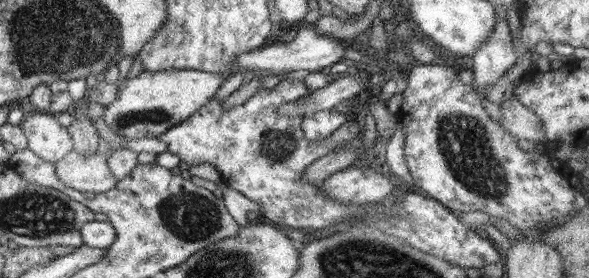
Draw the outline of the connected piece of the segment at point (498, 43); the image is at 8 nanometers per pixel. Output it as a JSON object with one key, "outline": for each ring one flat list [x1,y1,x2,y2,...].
{"outline":[[497,17,488,41,472,54,473,86,477,90,484,90,496,84,516,64,517,56,508,23]]}

